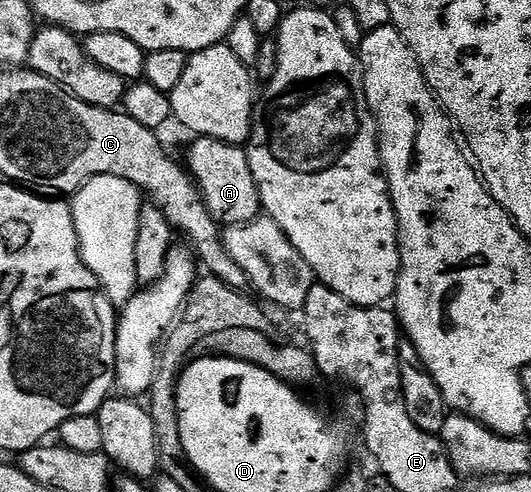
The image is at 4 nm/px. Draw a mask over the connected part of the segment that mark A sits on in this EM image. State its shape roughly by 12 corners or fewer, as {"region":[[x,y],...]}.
{"region":[[196,136],[187,171],[224,228],[261,215],[239,144]]}

